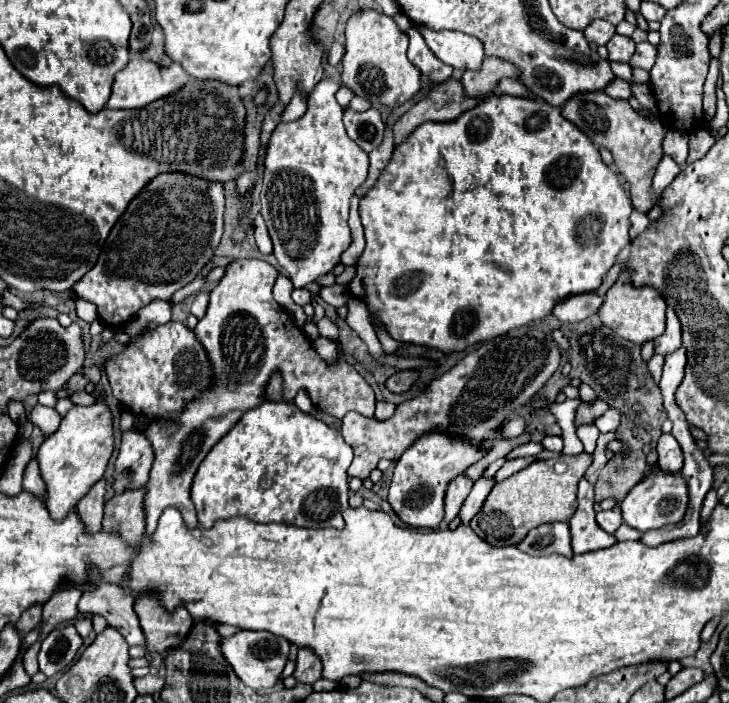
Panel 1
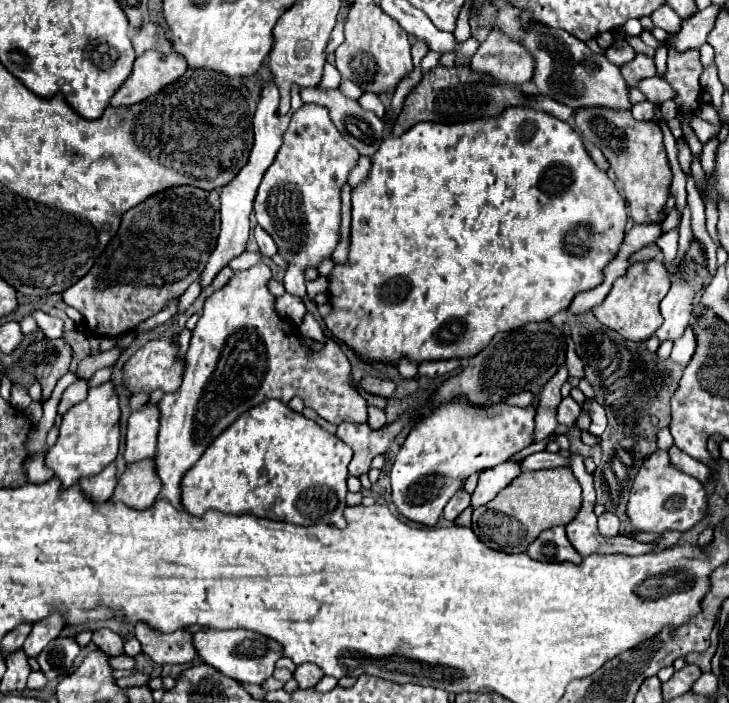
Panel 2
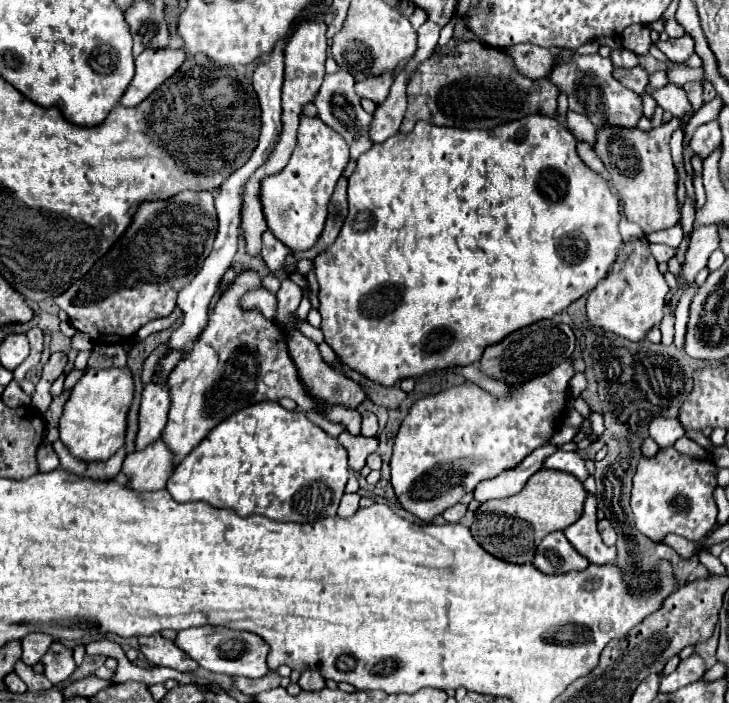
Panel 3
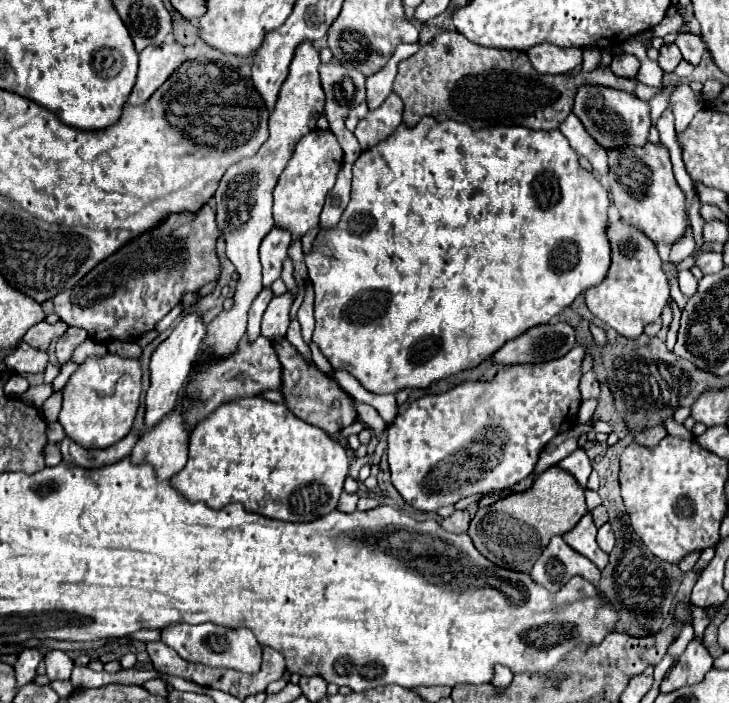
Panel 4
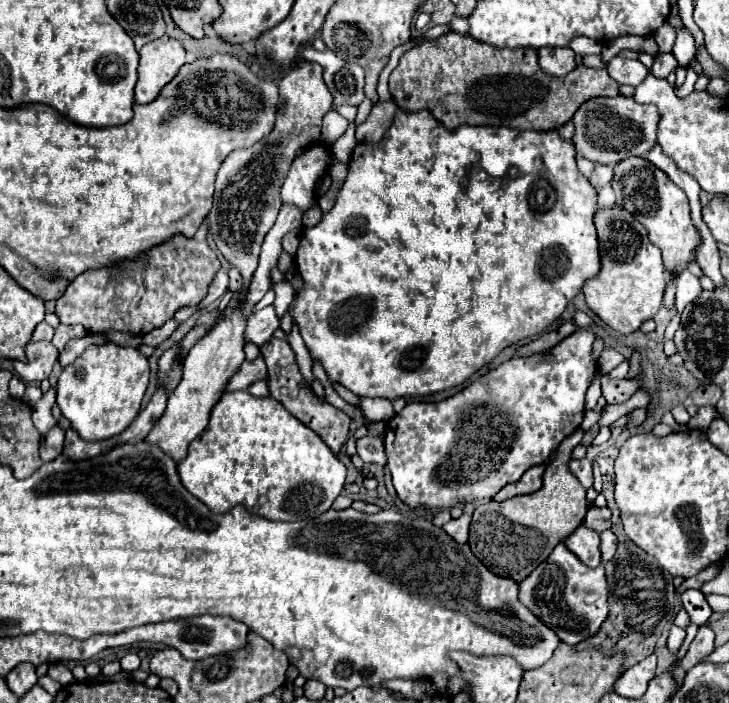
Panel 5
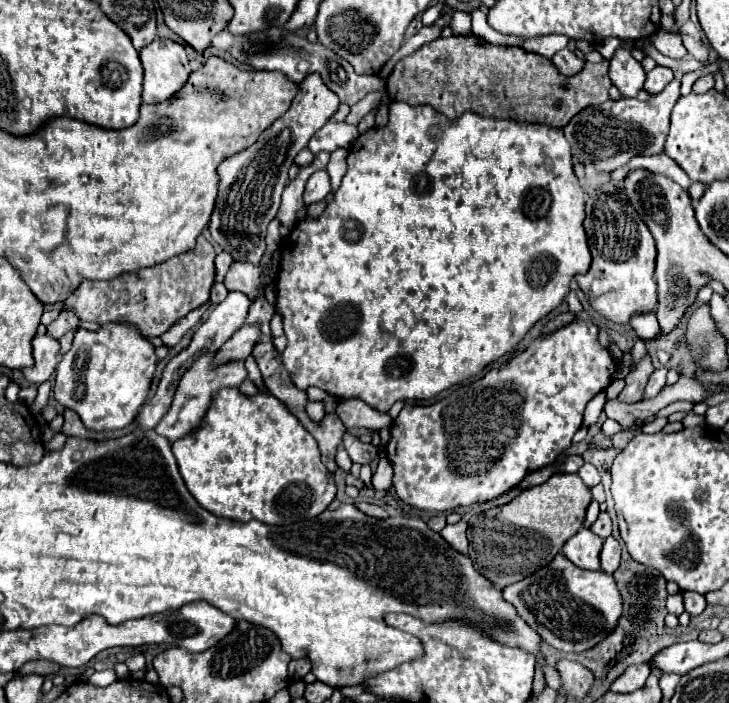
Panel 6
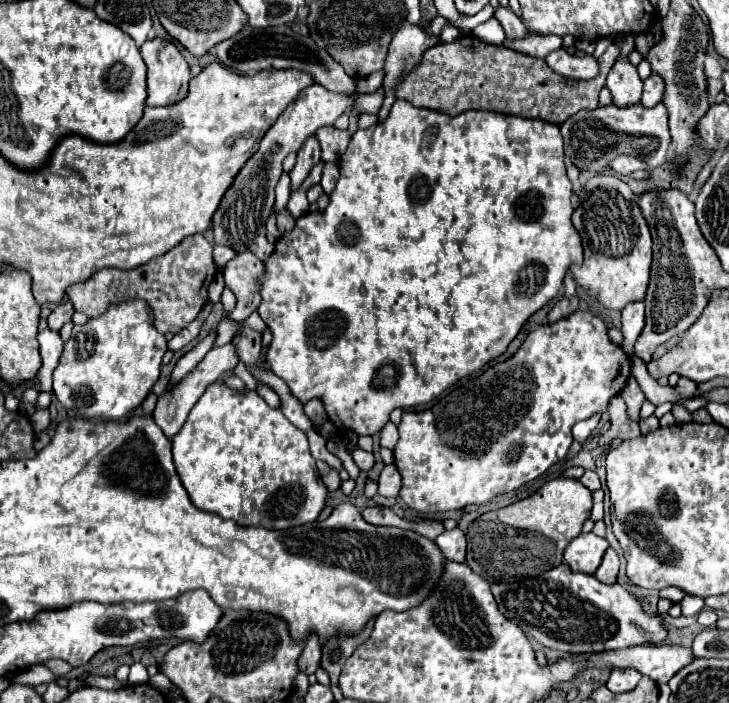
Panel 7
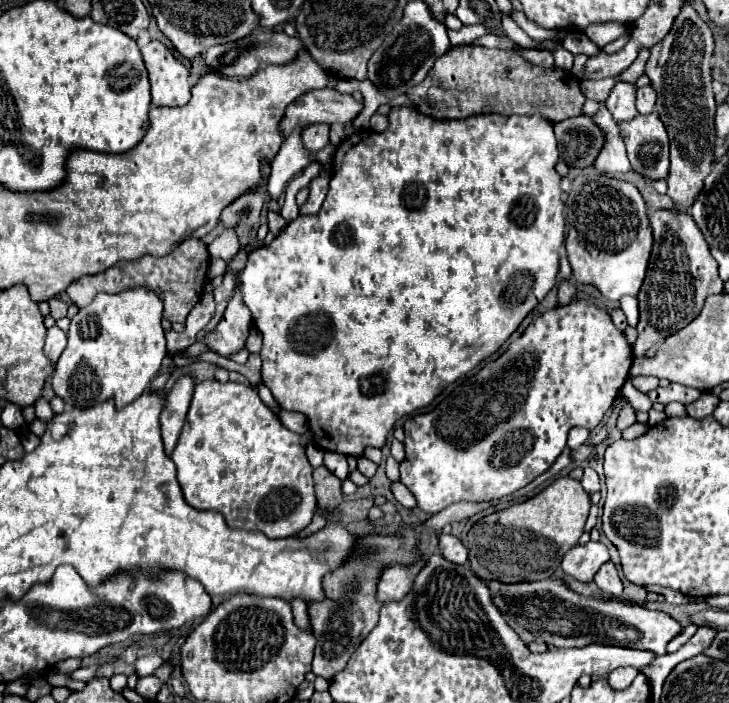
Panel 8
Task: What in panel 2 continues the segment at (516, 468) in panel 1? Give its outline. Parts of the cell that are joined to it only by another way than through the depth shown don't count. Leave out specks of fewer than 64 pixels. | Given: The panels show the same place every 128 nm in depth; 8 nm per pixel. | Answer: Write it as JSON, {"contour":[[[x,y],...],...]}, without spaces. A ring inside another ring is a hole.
{"contour":[[[538,452],[522,460],[522,470],[542,470],[542,468],[558,468],[558,466],[570,466],[570,458],[554,452]]]}

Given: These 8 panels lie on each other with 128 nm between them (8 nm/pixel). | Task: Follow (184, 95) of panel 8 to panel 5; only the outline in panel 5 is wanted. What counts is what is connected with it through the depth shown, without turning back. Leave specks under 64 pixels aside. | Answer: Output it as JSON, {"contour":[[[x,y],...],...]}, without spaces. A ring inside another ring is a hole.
{"contour":[[[157,39],[140,50],[136,104],[148,104],[186,64],[184,48],[175,39]]]}

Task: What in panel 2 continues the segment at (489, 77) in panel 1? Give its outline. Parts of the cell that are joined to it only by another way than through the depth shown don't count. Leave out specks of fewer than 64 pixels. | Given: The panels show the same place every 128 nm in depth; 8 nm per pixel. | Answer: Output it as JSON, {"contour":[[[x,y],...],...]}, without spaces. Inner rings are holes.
{"contour":[[[490,28],[488,38],[472,56],[470,68],[492,74],[500,82],[526,84],[532,80],[534,60],[518,40],[512,40],[498,28]]]}

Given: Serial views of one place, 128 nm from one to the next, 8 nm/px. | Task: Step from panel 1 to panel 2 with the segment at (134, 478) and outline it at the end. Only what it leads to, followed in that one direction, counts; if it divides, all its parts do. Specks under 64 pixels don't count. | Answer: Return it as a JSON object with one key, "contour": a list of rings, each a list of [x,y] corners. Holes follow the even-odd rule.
{"contour":[[[146,402],[130,414],[128,434],[126,434],[126,462],[140,462],[144,458],[156,456],[156,436],[160,426],[158,404]]]}

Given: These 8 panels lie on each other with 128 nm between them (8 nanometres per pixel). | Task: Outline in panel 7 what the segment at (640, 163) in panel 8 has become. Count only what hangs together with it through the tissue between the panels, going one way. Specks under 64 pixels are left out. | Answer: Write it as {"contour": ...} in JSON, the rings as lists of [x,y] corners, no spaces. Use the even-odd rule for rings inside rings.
{"contour":[[[636,104],[632,108],[602,106],[594,110],[580,110],[560,126],[560,134],[564,138],[566,160],[570,160],[578,170],[590,172],[602,172],[608,168],[608,160],[620,154],[630,154],[642,160],[648,168],[658,168],[668,160],[670,150],[668,112],[664,104],[656,104],[654,108]]]}

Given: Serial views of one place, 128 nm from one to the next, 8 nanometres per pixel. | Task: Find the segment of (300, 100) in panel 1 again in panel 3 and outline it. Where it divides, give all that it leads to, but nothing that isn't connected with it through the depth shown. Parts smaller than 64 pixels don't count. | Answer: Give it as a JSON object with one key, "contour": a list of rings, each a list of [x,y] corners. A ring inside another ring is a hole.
{"contour":[[[336,70],[334,74],[326,74],[322,88],[314,100],[314,106],[318,108],[318,116],[324,124],[328,124],[334,132],[338,132],[350,146],[350,158],[356,160],[360,154],[364,154],[372,142],[368,140],[368,124],[370,124],[370,116],[362,110],[360,106],[360,96],[354,92],[354,76],[350,72],[342,72]]]}

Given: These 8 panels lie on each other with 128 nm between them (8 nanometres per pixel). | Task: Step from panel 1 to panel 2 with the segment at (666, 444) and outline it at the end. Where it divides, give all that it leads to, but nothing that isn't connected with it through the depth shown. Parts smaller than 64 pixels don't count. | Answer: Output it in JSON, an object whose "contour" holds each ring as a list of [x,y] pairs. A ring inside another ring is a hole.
{"contour":[[[672,446],[672,448],[668,450],[668,454],[670,454],[670,460],[672,460],[672,464],[674,464],[676,468],[680,468],[682,472],[686,472],[686,474],[698,478],[702,484],[706,482],[706,474],[710,474],[708,466],[704,466],[704,464],[700,464],[698,460],[690,458],[688,454],[680,452],[676,446]]]}

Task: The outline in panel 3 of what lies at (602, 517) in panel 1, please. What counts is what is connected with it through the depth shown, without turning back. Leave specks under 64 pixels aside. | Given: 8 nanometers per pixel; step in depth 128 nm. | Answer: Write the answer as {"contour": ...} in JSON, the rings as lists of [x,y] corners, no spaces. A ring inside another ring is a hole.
{"contour":[[[606,518],[598,522],[598,530],[600,530],[600,536],[602,536],[602,540],[604,540],[606,546],[614,546],[616,544],[616,532],[614,532],[612,524]]]}

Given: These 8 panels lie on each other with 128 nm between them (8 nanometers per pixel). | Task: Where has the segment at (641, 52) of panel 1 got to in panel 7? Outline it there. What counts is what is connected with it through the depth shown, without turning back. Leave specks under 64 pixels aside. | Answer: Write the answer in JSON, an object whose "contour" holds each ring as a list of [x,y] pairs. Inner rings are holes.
{"contour":[[[462,36],[452,44],[442,42],[430,48],[422,64],[396,88],[396,96],[416,108],[428,108],[448,116],[458,116],[466,110],[492,110],[562,124],[578,110],[598,106],[598,92],[618,56],[620,48],[610,44],[598,60],[600,74],[594,80],[570,80],[550,70],[542,58],[530,58],[504,46],[484,44],[474,36]]]}

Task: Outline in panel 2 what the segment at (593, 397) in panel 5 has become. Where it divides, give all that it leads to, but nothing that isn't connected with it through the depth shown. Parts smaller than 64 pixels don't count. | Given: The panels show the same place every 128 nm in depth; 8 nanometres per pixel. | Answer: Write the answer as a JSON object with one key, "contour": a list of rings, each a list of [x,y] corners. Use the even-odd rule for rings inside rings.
{"contour":[[[568,338],[568,356],[566,356],[566,364],[568,364],[568,372],[572,378],[584,378],[584,368],[582,368],[582,360],[578,358],[576,350],[574,350],[574,342]]]}

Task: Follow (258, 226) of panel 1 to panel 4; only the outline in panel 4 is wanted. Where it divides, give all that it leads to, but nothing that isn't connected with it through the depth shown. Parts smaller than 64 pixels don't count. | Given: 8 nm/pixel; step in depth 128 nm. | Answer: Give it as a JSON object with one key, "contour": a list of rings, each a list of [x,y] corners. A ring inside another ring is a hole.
{"contour":[[[272,228],[266,238],[260,244],[260,262],[262,262],[262,278],[264,288],[270,288],[270,284],[280,278],[282,262],[288,256],[288,246],[292,242],[292,236],[284,228]]]}

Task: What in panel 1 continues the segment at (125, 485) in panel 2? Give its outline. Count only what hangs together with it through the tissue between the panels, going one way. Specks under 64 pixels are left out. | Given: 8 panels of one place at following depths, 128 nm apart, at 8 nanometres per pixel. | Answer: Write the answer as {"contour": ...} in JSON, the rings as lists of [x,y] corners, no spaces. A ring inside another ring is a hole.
{"contour":[[[136,488],[112,496],[104,508],[104,522],[102,522],[104,530],[106,532],[116,530],[128,544],[138,546],[146,528],[144,494],[146,488]]]}

